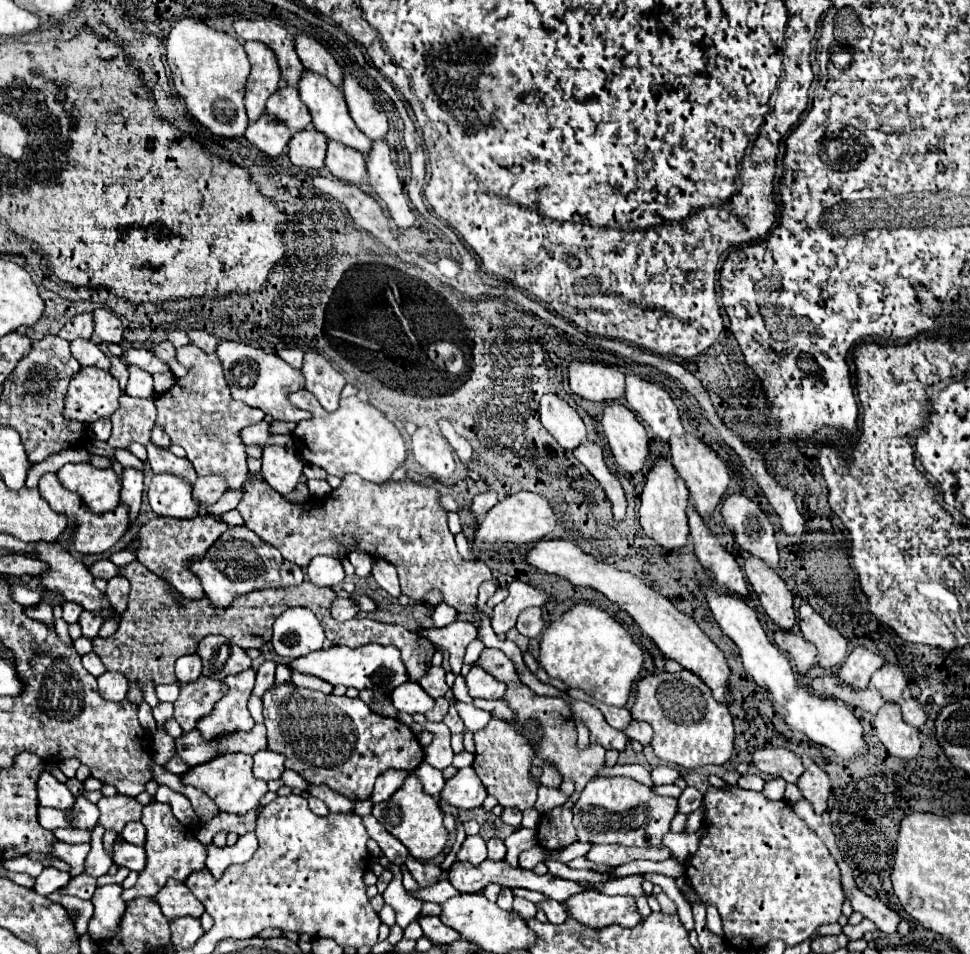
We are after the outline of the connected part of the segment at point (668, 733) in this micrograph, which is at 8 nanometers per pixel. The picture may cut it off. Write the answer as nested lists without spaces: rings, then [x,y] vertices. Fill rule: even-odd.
[[[658,672],[658,674],[648,674],[636,684],[636,702],[630,708],[632,720],[644,720],[654,728],[654,738],[652,738],[652,750],[660,760],[674,762],[682,768],[696,768],[696,766],[706,766],[706,764],[724,764],[732,756],[734,748],[734,724],[728,708],[714,700],[710,688],[698,678],[692,676],[692,672]]]

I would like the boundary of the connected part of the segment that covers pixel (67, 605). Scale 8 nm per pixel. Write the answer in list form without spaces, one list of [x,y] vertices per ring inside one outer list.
[[[64,602],[64,604],[62,604],[62,610],[64,610],[62,618],[64,618],[68,624],[76,622],[76,620],[78,620],[78,616],[80,616],[80,612],[82,612],[80,604],[72,604],[72,602]]]

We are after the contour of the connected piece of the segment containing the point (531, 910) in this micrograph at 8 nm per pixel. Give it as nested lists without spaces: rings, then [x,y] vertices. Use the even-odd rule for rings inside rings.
[[[514,898],[514,912],[520,914],[524,920],[530,920],[536,916],[536,904],[526,900],[526,898]]]

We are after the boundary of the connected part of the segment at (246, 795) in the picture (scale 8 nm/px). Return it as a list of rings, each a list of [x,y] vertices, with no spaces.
[[[236,752],[236,754],[224,754],[214,756],[212,760],[188,768],[184,774],[180,774],[180,780],[184,786],[194,786],[196,790],[202,790],[206,796],[214,800],[220,812],[228,814],[246,814],[252,808],[260,804],[260,798],[268,792],[264,780],[256,780],[252,776],[252,758]]]

